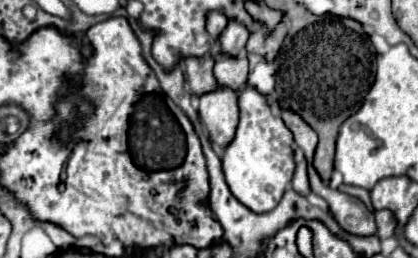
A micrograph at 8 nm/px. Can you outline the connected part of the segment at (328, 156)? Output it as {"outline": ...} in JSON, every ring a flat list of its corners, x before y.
{"outline":[[323,17,297,31,279,51,277,85,281,107,295,111,319,135,315,169,323,183,329,183,335,159,335,141,341,123,363,105,367,89,375,81,375,49,363,25,353,19]]}

